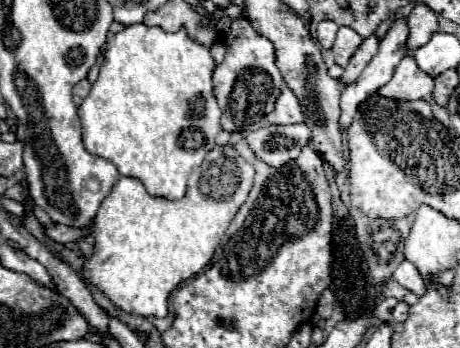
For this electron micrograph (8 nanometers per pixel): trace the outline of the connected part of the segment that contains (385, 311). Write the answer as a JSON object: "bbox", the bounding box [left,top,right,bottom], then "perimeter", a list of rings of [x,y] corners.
{"bbox":[375,298,399,322],"perimeter":[[[385,298],[381,304],[377,304],[377,308],[375,308],[375,318],[379,318],[381,322],[393,322],[393,318],[391,318],[391,312],[393,312],[393,308],[395,308],[395,304],[397,304],[399,300],[397,298]]]}

